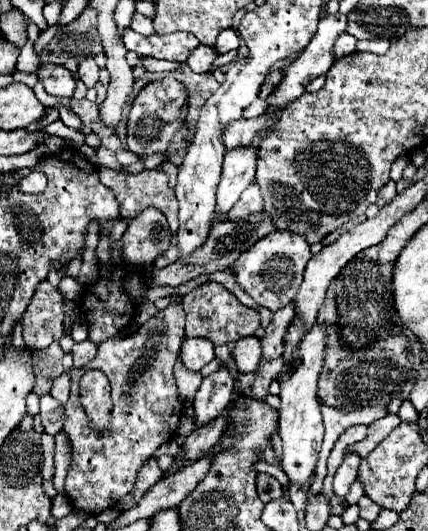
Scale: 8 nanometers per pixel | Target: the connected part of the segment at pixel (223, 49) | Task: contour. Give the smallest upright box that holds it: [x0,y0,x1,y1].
[214,29,240,55]

